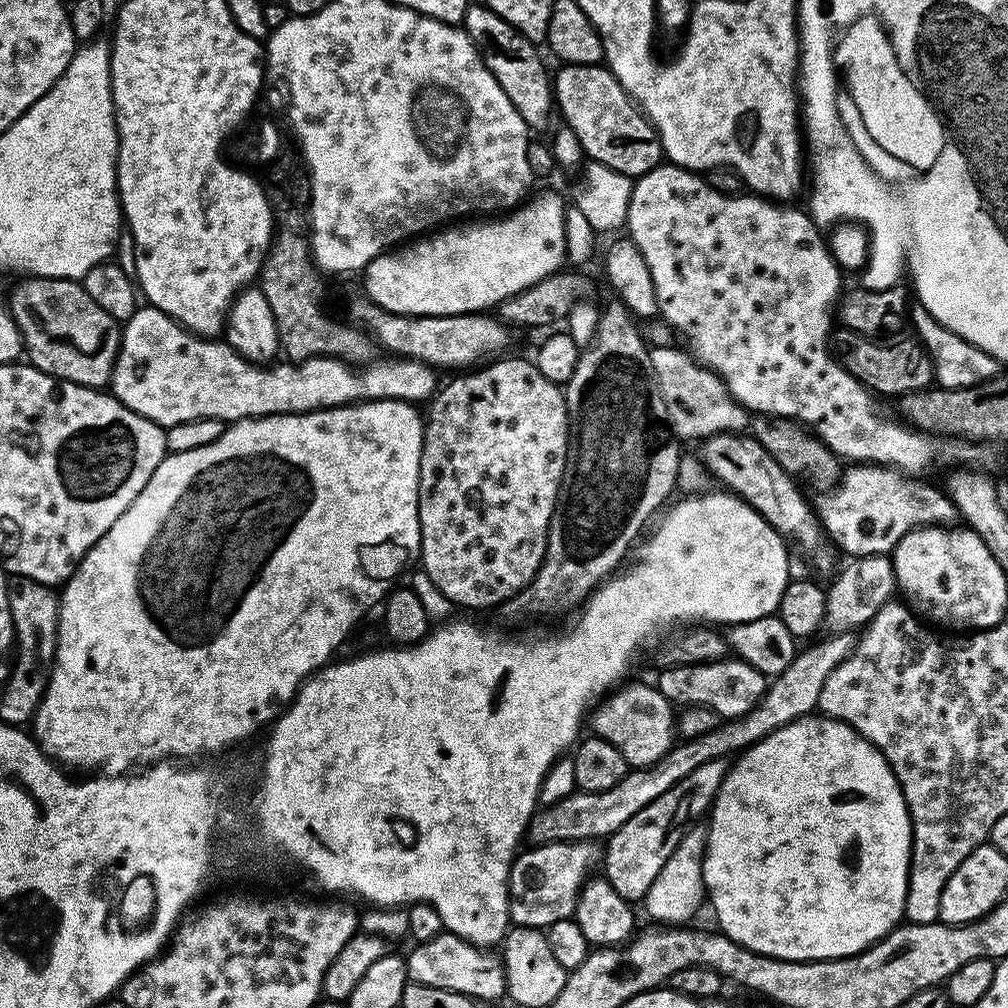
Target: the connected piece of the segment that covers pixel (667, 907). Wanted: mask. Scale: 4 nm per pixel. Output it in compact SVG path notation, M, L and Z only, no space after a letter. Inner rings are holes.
M696 822L689 827L674 854L662 866L658 878L648 888L648 893L642 898L644 912L649 916L649 921L659 922L664 926L684 926L689 923L688 920L703 905L706 900L704 890L704 851L708 841L708 830L703 823Z

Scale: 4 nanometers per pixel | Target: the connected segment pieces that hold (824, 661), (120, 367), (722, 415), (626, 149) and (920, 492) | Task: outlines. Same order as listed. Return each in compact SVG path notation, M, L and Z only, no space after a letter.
M851 631L834 632L825 637L825 640L817 639L812 642L817 644L812 644L809 648L801 647L790 662L790 666L786 666L782 674L771 677L760 701L750 710L746 710L746 714L736 716L733 720L724 720L717 728L710 730L710 734L702 734L693 740L677 743L658 762L654 762L654 766L629 770L622 778L622 782L610 786L610 790L601 792L577 790L562 798L562 802L541 807L532 813L532 821L528 824L526 833L527 839L529 841L532 839L533 845L554 842L575 844L578 840L603 841L613 836L626 822L630 822L630 818L634 818L634 814L638 814L642 806L650 806L650 802L654 802L658 794L666 794L670 786L678 786L678 782L682 782L686 774L698 770L698 766L733 757L766 734L774 734L774 730L798 718L813 715L819 709L822 686L826 678L830 678L830 674L834 674L834 670L850 655L854 643Z
M151 306L137 307L136 313L130 317L123 325L120 334L120 353L116 356L116 365L112 371L112 378L110 381L111 395L116 399L121 400L123 404L130 410L134 410L142 418L152 420L159 424L161 428L168 429L178 422L190 422L198 418L218 418L225 422L235 422L243 420L250 416L299 416L302 412L318 412L321 408L342 408L346 404L355 404L357 402L367 402L369 400L406 400L409 402L424 402L431 401L432 397L438 391L438 383L436 384L437 369L430 364L426 364L420 360L409 358L388 358L390 360L373 359L367 366L353 367L353 365L343 361L337 360L334 356L315 356L309 360L292 363L281 362L273 363L271 366L261 366L258 364L249 364L244 357L237 354L227 342L221 342L216 338L205 338L198 336L194 332L189 332L188 329L182 327L176 320L171 320L162 310Z
M653 347L652 369L662 402L666 402L668 425L681 441L699 442L707 436L723 432L743 433L749 427L749 413L728 393L724 381L716 373L697 364L679 347Z
M565 64L557 69L557 72L554 72L555 107L558 109L559 115L560 112L564 115L563 123L570 130L574 130L584 155L589 161L601 163L602 166L631 178L645 176L662 163L664 148L660 145L656 127L640 111L626 89L618 82L618 78L614 78L614 74L609 68L600 64L590 66Z
M852 464L845 467L840 473L839 480L835 485L829 487L827 490L819 493L820 497L814 500L814 511L820 518L820 527L824 529L827 539L831 541L837 549L840 548L844 552L849 552L849 557L855 558L858 556L888 556L898 546L898 542L908 532L913 532L916 528L927 528L929 526L948 526L953 523L952 519L957 519L958 513L954 502L948 497L947 491L943 487L935 488L932 484L927 484L927 479L909 476L905 473L898 471L897 468L885 468L882 464Z

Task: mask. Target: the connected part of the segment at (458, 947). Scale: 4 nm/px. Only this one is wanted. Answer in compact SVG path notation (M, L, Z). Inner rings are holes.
M447 930L435 936L433 940L425 940L415 945L416 949L412 953L407 953L408 978L413 984L425 984L434 986L442 990L451 992L461 992L464 996L471 996L477 1001L496 1000L499 996L505 995L508 983L504 977L504 961L499 955L495 956L495 951L477 948L469 940L464 940L460 936L455 936L453 932Z

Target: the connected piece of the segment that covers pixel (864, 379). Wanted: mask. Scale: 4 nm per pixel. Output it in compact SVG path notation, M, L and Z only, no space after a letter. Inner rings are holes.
M840 326L831 333L830 351L859 384L881 397L884 395L899 398L907 392L917 392L929 387L934 380L932 359L928 357L923 344L912 338L899 340L881 342L879 339L863 336ZM896 342L897 344L892 344Z

